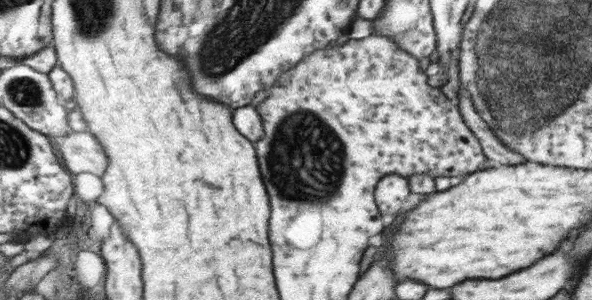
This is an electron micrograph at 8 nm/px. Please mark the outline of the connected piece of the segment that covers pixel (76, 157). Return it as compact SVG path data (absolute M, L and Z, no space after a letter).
M73 131L56 141L57 153L70 172L76 175L91 172L100 177L107 173L111 163L108 151L92 131Z

